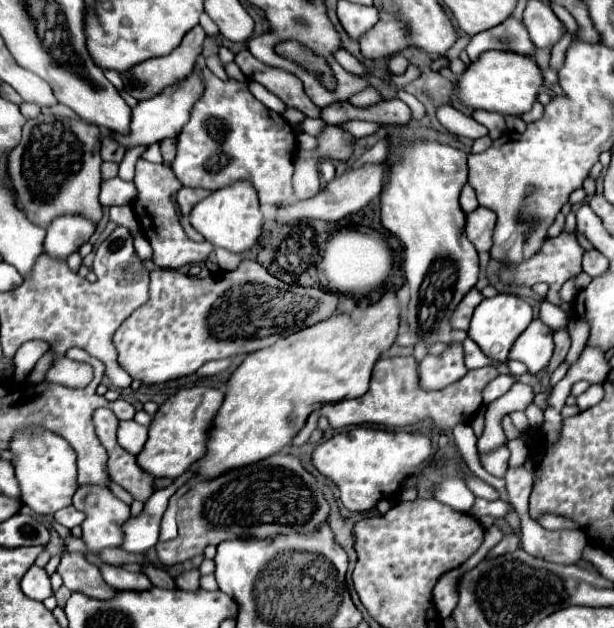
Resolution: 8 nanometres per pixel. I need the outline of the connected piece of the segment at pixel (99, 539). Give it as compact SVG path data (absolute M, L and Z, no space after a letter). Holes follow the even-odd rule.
M79 486L73 496L73 506L85 514L81 524L83 540L91 552L101 548L117 548L123 542L121 524L129 518L129 506L115 498L103 486ZM94 494L95 504L87 506L85 498Z

